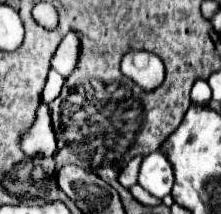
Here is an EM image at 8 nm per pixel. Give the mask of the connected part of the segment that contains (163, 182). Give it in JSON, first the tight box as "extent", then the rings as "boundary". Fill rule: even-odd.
{"extent":[139,152,175,198],"boundary":[[[153,152],[143,158],[141,170],[139,170],[139,184],[147,192],[151,192],[157,198],[163,198],[171,194],[173,182],[175,182],[173,166],[163,152]]]}

